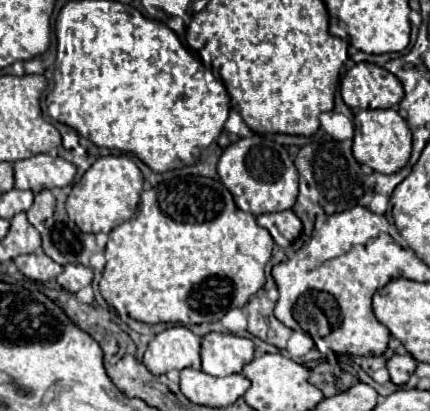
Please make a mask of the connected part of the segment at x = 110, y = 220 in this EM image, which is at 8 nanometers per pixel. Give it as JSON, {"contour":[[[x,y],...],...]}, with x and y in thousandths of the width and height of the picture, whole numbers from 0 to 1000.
{"contour":[[[253,377],[230,382],[202,421],[179,440],[156,479],[156,518],[170,523],[170,538],[193,567],[253,567],[272,547],[305,533],[319,513],[323,474],[333,465],[333,421],[295,377]]]}

